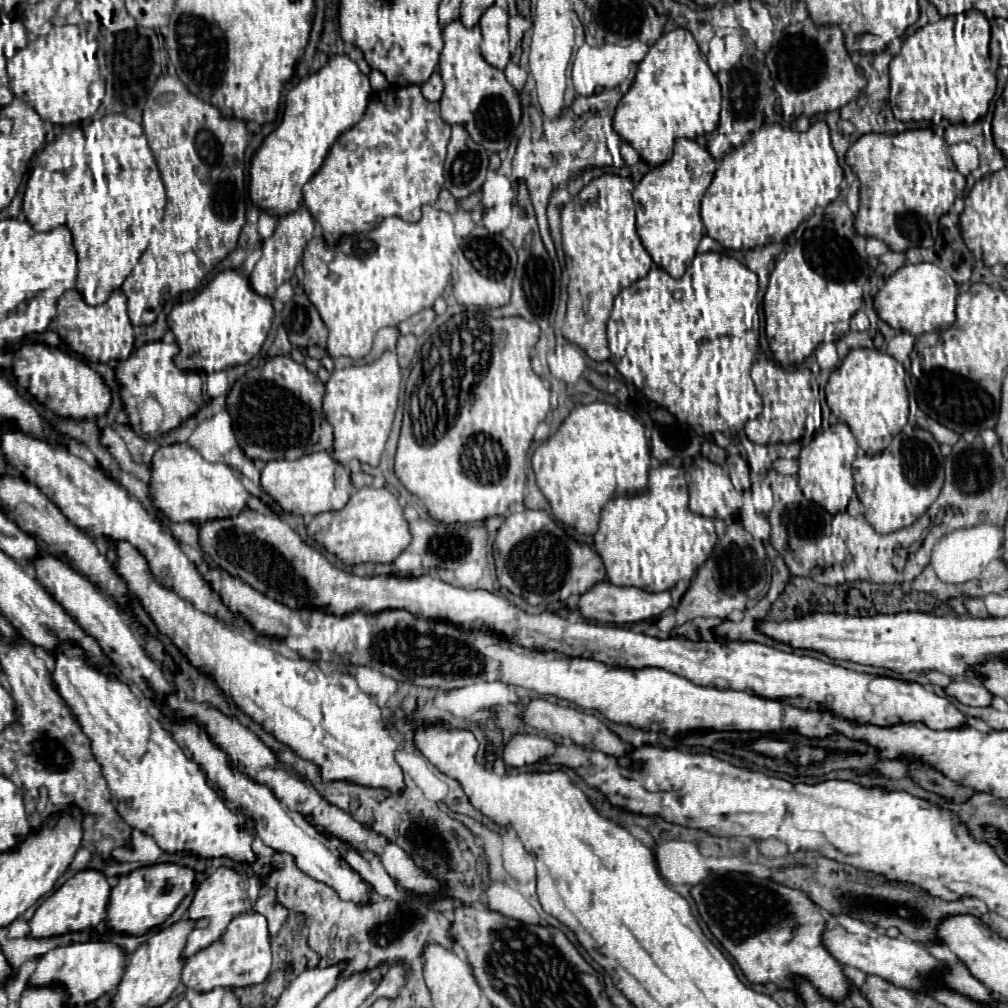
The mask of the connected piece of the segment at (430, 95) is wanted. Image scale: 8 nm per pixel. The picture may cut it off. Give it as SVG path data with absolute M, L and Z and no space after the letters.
M430 76L430 80L424 82L420 88L422 88L424 98L430 102L438 102L442 98L442 92L444 92L444 84L442 84L440 76Z

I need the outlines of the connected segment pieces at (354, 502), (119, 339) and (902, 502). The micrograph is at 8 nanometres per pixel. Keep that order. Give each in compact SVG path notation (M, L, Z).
M360 488L352 494L342 510L322 512L308 524L308 534L318 540L328 552L336 554L344 564L394 562L412 542L410 524L404 518L404 508L388 488Z
M68 290L58 300L57 312L49 328L88 362L122 362L134 350L134 326L128 318L128 300L122 290L114 290L100 306L88 306L78 290Z
M928 430L900 432L892 444L876 456L858 456L852 464L856 494L866 508L866 520L878 534L890 534L918 520L940 496L944 486L944 456Z

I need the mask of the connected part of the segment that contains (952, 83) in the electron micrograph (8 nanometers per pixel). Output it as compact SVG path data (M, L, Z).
M970 10L926 24L924 28L908 36L902 44L900 54L890 62L890 106L896 120L927 120L936 125L948 118L952 124L957 125L974 124L978 118L984 118L996 92L996 74L990 72L990 31L990 23L984 18L984 14Z

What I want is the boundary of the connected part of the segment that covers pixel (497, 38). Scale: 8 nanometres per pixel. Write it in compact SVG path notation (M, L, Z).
M490 6L480 18L482 56L494 68L504 70L510 60L508 50L508 12L500 6Z

